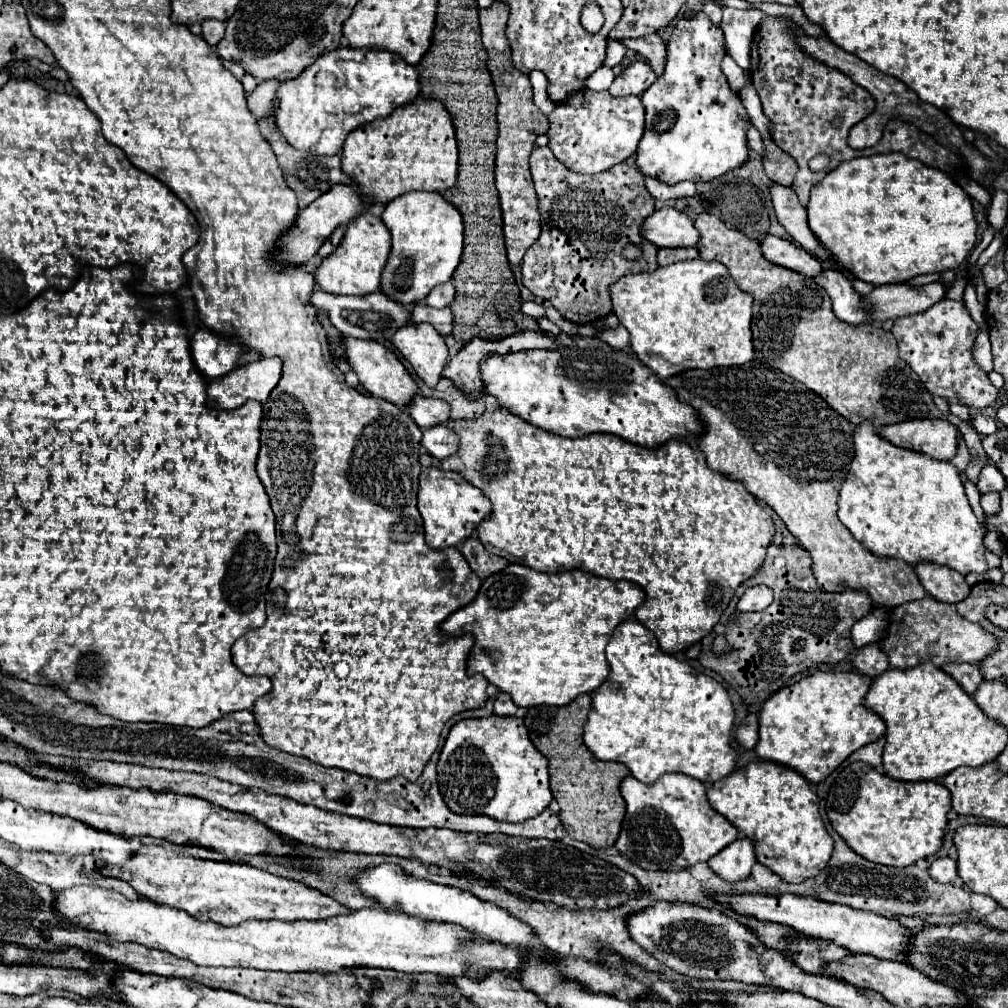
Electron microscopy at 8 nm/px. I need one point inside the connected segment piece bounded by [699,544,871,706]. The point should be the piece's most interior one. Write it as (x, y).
(803, 627)

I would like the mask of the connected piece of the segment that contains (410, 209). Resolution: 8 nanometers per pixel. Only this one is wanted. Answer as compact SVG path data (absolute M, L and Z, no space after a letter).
M407 192L395 200L391 200L385 206L385 212L381 214L385 226L391 232L391 254L381 274L381 294L389 296L391 300L409 306L411 302L419 304L419 300L425 300L425 296L439 284L445 284L451 280L455 268L461 260L463 250L463 220L461 214L437 192Z

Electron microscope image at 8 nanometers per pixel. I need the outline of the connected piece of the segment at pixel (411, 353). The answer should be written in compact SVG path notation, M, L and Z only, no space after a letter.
M405 324L395 332L393 346L429 388L437 386L449 352L445 340L433 326Z

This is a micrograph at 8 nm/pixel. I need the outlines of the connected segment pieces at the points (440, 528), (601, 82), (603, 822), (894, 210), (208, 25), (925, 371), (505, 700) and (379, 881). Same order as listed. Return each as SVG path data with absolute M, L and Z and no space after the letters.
M427 468L421 472L419 480L419 502L417 508L423 516L425 540L433 550L443 550L457 546L475 534L477 526L491 514L491 502L485 494L479 494L475 486L459 478L455 472L443 472L439 468Z
M601 66L601 68L587 80L587 88L589 88L589 90L597 90L597 92L599 92L599 90L607 90L613 80L615 80L613 70L607 68L607 66Z
M579 696L567 706L529 708L523 722L533 746L549 760L553 798L559 804L559 818L567 834L593 848L609 848L619 836L625 816L625 802L619 792L621 780L629 774L627 766L597 760L583 744L581 730L591 710L591 696Z
M901 152L859 156L839 164L811 188L807 218L811 232L831 252L831 258L855 278L873 286L903 284L921 274L954 269L969 256L977 240L971 198L941 170L911 160Z
M207 20L201 26L203 26L203 34L201 36L205 38L205 42L209 46L215 48L219 44L219 40L223 38L223 34L225 34L225 24L219 22L219 20Z
M943 298L925 312L895 320L893 336L899 346L899 356L921 378L925 388L945 400L959 400L969 408L983 410L997 400L999 390L991 384L973 360L973 346L979 334L979 324L971 318L963 302Z
M501 692L497 696L497 700L495 700L495 714L497 716L513 716L515 712L517 712L517 706L513 704L511 696L505 694L505 692Z
M381 864L377 868L369 868L369 870L361 872L355 880L367 896L377 900L379 906L383 906L387 910L399 908L401 912L407 912L409 916L421 918L425 922L459 924L465 930L471 930L473 934L483 934L487 938L501 940L503 944L517 944L523 950L543 948L543 944L539 942L539 938L535 938L535 934L531 934L531 928L527 924L509 916L505 910L497 908L495 904L481 902L473 894L467 894L465 890L461 892L459 888L453 888L453 886L441 886L441 884L433 884L427 880L411 878L395 864Z

